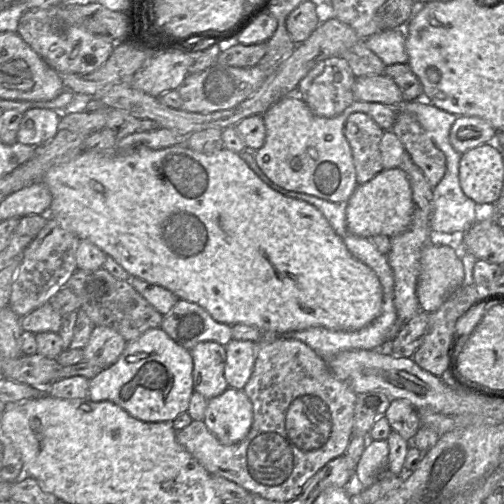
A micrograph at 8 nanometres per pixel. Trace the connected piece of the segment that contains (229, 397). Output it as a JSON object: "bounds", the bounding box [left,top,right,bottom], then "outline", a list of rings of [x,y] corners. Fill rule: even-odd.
{"bounds":[203,387,253,445],"outline":[[[228,387],[219,396],[208,400],[203,422],[221,443],[225,445],[239,443],[247,436],[253,422],[252,403],[243,389]]]}

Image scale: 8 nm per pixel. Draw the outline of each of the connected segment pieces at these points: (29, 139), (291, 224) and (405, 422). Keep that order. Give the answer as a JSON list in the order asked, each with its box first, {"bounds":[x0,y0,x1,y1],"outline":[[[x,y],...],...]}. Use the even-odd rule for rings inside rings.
[{"bounds":[17,108,60,146],"outline":[[[33,108],[23,113],[17,132],[17,142],[42,146],[59,131],[60,112],[48,108]]]},{"bounds":[41,144,383,333],"outline":[[[177,144],[160,150],[139,150],[130,155],[115,155],[82,150],[79,154],[77,154],[69,161],[49,168],[42,176],[41,181],[47,185],[52,196],[52,202],[48,211],[48,215],[58,220],[66,230],[76,235],[80,240],[87,240],[96,245],[106,255],[111,256],[125,271],[127,271],[130,274],[131,277],[141,278],[152,284],[159,285],[172,292],[178,297],[178,299],[196,303],[197,305],[205,309],[217,322],[225,323],[230,326],[236,324],[245,324],[248,326],[256,327],[261,332],[283,333],[304,330],[309,327],[315,326],[338,331],[356,331],[370,324],[382,312],[383,291],[377,275],[370,267],[368,267],[360,260],[356,259],[349,252],[343,239],[338,234],[336,234],[336,232],[330,226],[329,222],[326,220],[323,214],[316,207],[305,201],[284,196],[279,192],[271,189],[262,180],[260,180],[260,178],[251,170],[251,168],[246,164],[246,162],[241,158],[241,156],[238,153],[232,152],[228,149],[223,148],[213,154],[203,154],[191,150],[185,144]]]},{"bounds":[385,399,421,443],"outline":[[[392,399],[385,416],[392,430],[410,443],[421,427],[417,409],[404,399]]]}]

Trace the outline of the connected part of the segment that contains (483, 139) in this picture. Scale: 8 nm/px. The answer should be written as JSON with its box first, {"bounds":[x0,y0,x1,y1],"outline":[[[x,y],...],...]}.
{"bounds":[450,116,497,154],"outline":[[[459,116],[450,129],[452,147],[464,154],[477,146],[493,143],[497,131],[479,117]]]}

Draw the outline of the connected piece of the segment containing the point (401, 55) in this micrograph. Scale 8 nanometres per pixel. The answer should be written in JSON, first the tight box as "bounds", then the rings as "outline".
{"bounds":[363,29,408,66],"outline":[[[404,29],[381,30],[363,41],[365,46],[376,54],[386,66],[408,62]]]}

